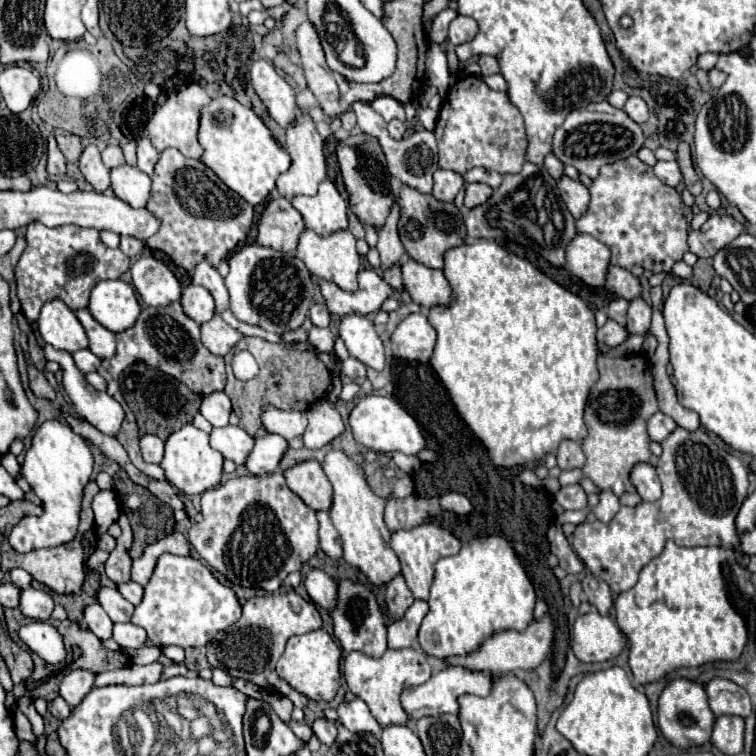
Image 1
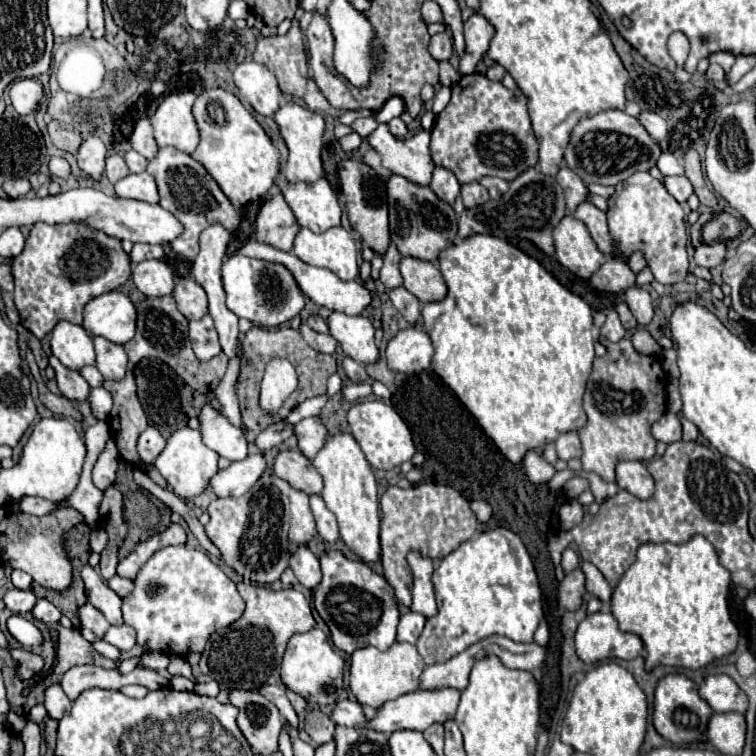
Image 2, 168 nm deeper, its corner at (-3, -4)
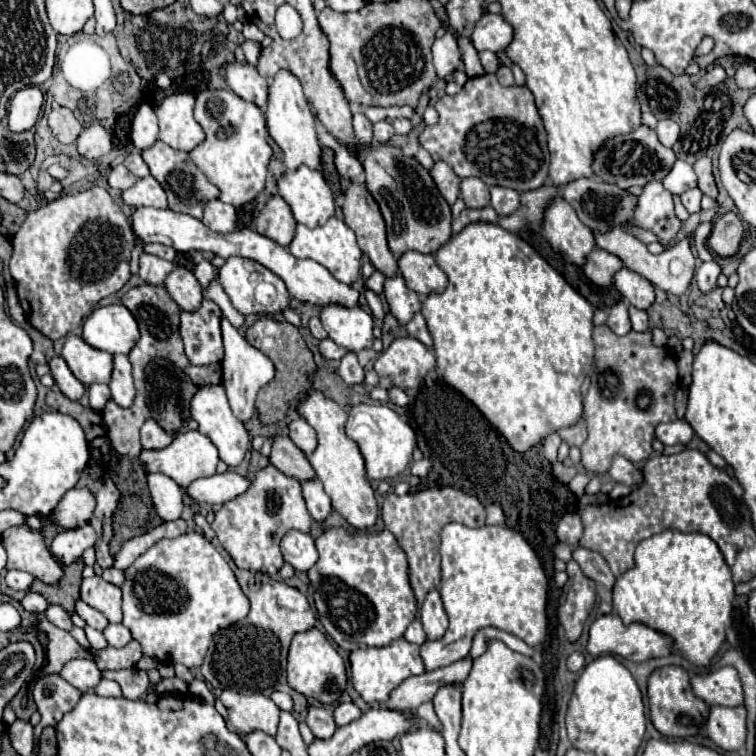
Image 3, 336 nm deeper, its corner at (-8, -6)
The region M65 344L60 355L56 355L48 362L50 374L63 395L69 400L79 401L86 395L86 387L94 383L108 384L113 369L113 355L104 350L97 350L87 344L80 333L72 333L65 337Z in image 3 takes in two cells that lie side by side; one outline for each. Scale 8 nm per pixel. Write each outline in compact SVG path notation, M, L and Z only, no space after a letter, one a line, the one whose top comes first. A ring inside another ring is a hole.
M80 333L67 335L64 343L60 356L65 359L77 380L85 387L94 383L109 383L113 369L112 354L93 348Z
M56 355L48 362L50 366L50 374L55 380L57 386L63 395L69 400L79 401L83 395L86 395L86 387L77 378L75 378L67 362L60 355Z

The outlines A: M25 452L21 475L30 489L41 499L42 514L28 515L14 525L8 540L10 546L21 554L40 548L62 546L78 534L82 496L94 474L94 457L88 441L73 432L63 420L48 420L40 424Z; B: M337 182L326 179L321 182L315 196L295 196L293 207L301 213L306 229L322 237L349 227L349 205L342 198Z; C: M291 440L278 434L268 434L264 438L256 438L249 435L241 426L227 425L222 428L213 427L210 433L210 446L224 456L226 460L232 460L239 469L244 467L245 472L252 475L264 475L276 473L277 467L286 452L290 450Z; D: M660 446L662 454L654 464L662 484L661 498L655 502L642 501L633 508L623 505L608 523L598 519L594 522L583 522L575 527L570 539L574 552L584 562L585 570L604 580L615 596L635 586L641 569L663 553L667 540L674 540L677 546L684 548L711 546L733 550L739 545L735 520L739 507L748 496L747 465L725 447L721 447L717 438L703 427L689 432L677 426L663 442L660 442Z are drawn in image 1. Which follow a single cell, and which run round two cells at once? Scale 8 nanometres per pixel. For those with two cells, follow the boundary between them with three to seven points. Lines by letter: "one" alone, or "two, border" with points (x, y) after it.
A: one
B: one
C: two, border (256, 438), (249, 453), (244, 467)
D: one

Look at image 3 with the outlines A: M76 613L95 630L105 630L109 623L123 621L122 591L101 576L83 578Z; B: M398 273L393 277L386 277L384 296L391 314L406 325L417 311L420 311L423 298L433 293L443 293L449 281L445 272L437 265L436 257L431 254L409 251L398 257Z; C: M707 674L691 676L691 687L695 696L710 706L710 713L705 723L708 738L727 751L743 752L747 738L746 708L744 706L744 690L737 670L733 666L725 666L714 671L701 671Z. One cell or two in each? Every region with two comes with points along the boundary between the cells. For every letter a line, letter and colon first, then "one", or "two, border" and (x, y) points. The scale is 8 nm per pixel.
A: two, border (80, 600), (82, 599), (94, 607), (109, 622)
B: two, border (398, 273), (402, 275), (405, 283), (422, 298)
C: two, border (743, 705), (734, 705), (732, 707), (712, 705), (710, 707)

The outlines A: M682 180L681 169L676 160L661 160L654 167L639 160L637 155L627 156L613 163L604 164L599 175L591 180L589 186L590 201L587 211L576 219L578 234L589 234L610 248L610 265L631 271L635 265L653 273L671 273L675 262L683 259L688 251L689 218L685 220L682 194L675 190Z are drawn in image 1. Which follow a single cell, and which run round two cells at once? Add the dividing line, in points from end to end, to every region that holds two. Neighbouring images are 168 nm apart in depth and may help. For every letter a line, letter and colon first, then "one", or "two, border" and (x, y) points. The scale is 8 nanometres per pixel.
A: two, border (654, 167), (653, 172), (664, 183), (674, 187)

